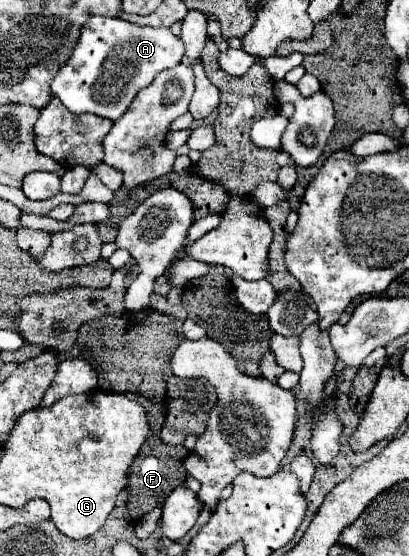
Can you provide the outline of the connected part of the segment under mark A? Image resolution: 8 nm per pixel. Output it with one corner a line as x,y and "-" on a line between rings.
91,16
81,28
79,42
51,82
53,94
63,106
75,114
97,114
101,118
119,120
139,90
147,88
155,76
167,68
181,64
185,46
169,28
139,26
123,18

